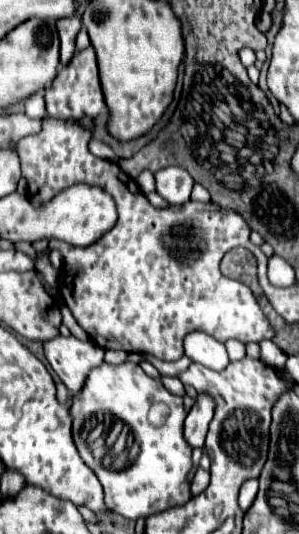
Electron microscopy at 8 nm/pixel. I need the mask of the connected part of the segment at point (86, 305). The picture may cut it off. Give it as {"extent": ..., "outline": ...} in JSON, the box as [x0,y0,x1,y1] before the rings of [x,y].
{"extent":[16,118,274,360],"outline":[[[48,118],[42,122],[40,134],[22,138],[16,144],[16,152],[22,164],[22,176],[26,178],[26,196],[34,206],[44,206],[60,190],[84,182],[88,186],[100,186],[108,192],[118,210],[118,220],[112,230],[108,230],[98,242],[86,248],[76,248],[68,242],[50,240],[50,248],[58,248],[64,256],[64,266],[58,272],[58,290],[66,306],[72,310],[78,324],[90,334],[90,338],[104,350],[124,350],[128,354],[154,354],[160,360],[178,360],[184,356],[184,338],[190,332],[212,334],[218,342],[229,339],[240,342],[260,342],[272,338],[274,330],[268,324],[264,312],[260,310],[252,290],[220,272],[222,256],[236,246],[248,248],[258,260],[260,284],[268,284],[268,258],[264,252],[250,242],[250,226],[234,210],[224,210],[212,202],[194,202],[188,200],[180,206],[154,208],[140,190],[134,190],[134,180],[122,172],[114,162],[96,158],[88,150],[90,132],[74,124],[74,120],[56,120]]]}

